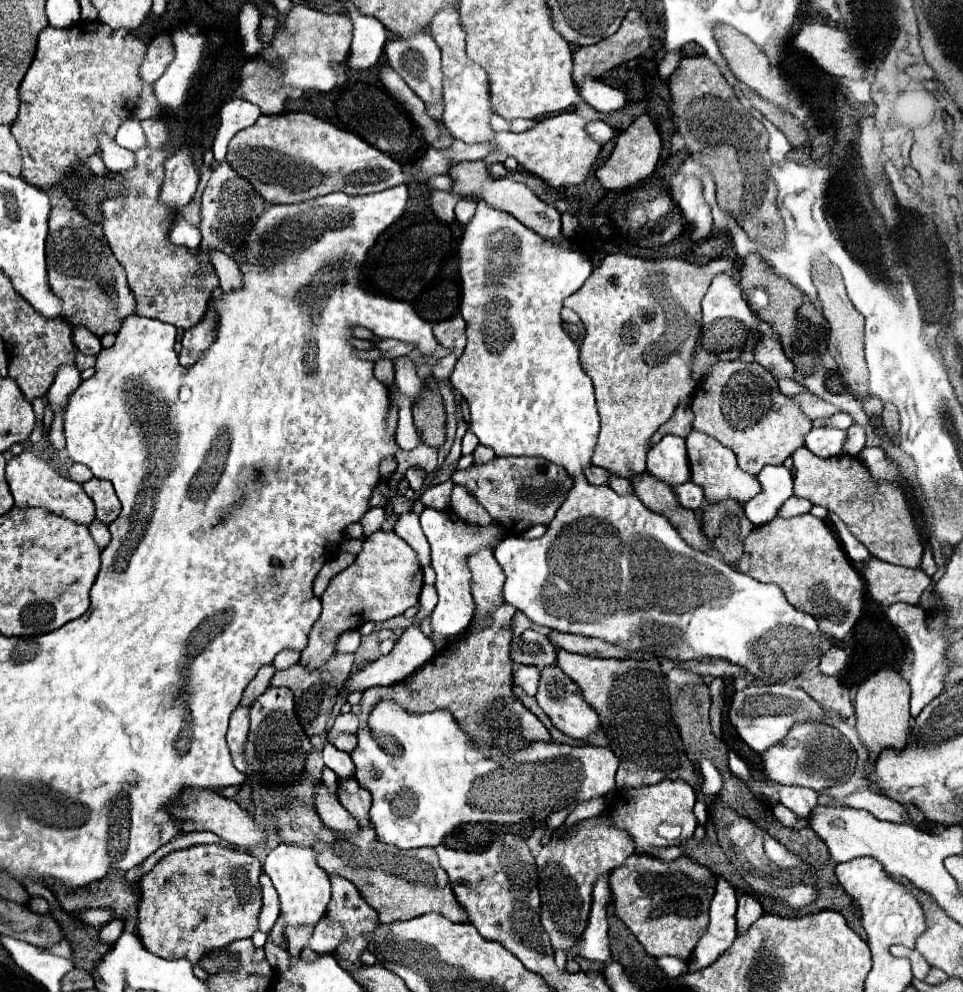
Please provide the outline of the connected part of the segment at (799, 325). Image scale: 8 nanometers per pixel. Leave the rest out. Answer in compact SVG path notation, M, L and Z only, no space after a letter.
M750 254L744 260L740 268L740 288L748 306L758 314L760 320L768 322L772 330L780 336L784 354L792 360L792 364L796 366L796 372L802 376L814 374L820 366L822 356L826 354L828 326L822 314L812 306L812 302L802 292L798 292L788 280L772 274L768 264L764 264L758 254Z

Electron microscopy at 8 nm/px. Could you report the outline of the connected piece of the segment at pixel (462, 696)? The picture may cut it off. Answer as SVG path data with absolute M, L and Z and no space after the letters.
M504 602L492 614L492 624L488 628L470 628L466 638L462 636L460 640L448 644L442 652L428 660L416 674L388 688L366 690L362 696L358 716L360 726L366 724L366 718L378 700L390 698L410 712L430 712L438 708L450 710L458 724L472 736L472 740L482 746L494 744L504 750L512 750L536 740L550 742L550 734L544 728L544 724L530 710L526 710L512 692L512 632L504 630L504 624L510 622L514 612L516 608Z

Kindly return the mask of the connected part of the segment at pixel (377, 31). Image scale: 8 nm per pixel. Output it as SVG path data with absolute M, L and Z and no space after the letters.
M352 4L348 8L354 24L354 38L350 46L350 54L346 58L346 66L350 70L368 70L372 68L386 44L388 32L374 16L360 14Z

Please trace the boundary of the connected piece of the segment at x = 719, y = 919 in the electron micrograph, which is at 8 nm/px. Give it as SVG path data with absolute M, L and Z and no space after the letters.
M718 878L716 886L718 888L710 904L710 926L702 934L698 946L694 948L688 960L690 972L698 972L710 966L722 952L730 948L730 944L736 938L736 918L734 918L738 904L736 892L724 878Z

